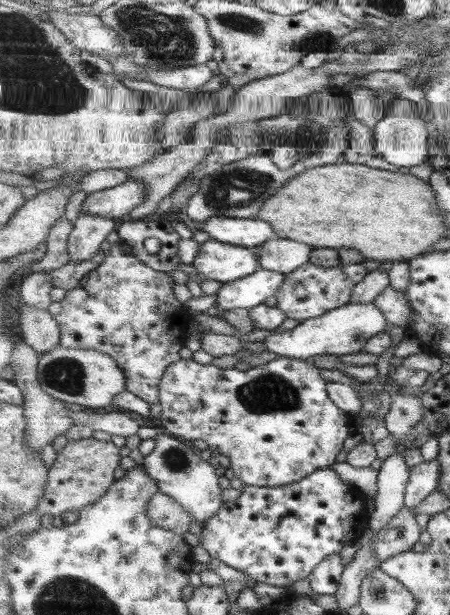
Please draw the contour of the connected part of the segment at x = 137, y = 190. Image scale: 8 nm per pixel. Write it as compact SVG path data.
M128 179L114 188L87 194L80 213L123 221L128 219L128 212L145 201L146 193L145 186L139 180Z

